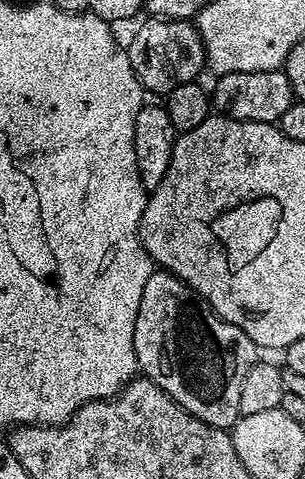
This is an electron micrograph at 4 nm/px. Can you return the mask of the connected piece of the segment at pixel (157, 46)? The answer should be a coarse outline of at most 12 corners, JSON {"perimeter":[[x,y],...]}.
{"perimeter":[[147,19],[126,46],[135,78],[165,95],[204,72],[191,21]]}

